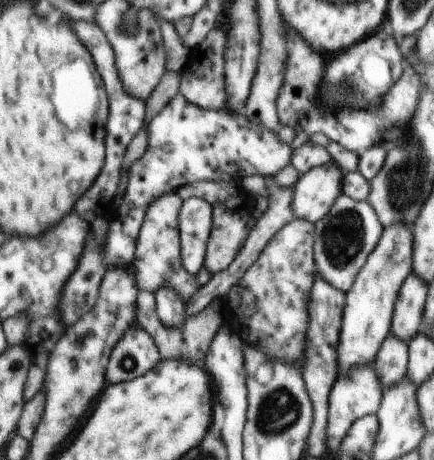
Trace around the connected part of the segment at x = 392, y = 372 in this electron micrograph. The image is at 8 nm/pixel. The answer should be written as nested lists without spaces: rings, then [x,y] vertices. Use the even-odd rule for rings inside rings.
[[[388,335],[375,356],[375,371],[383,384],[383,390],[394,386],[407,374],[409,346],[396,335]]]

